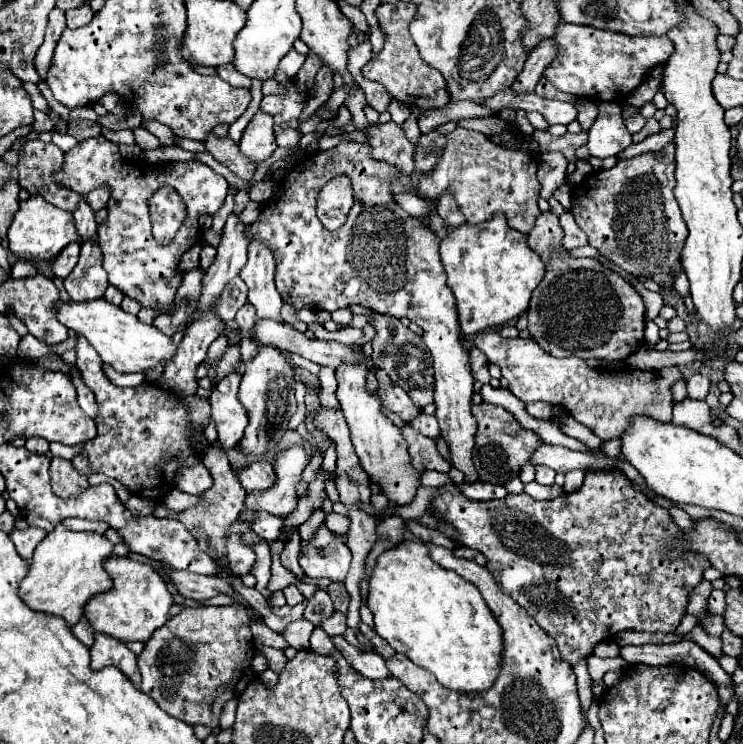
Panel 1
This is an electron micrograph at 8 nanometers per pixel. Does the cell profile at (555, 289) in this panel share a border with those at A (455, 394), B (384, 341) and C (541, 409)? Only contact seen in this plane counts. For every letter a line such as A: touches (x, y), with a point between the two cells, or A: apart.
A: apart
B: apart
C: apart

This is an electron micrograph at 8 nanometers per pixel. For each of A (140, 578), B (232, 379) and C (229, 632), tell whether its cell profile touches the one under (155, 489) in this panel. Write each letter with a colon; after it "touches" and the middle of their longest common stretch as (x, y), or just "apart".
A: apart
B: touches (209, 407)
C: apart

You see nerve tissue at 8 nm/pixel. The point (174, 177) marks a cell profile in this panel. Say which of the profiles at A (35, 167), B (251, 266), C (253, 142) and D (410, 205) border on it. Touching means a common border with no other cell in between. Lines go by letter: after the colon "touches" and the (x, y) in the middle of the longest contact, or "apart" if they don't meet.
A: touches (58, 183)
B: apart
C: apart
D: apart

